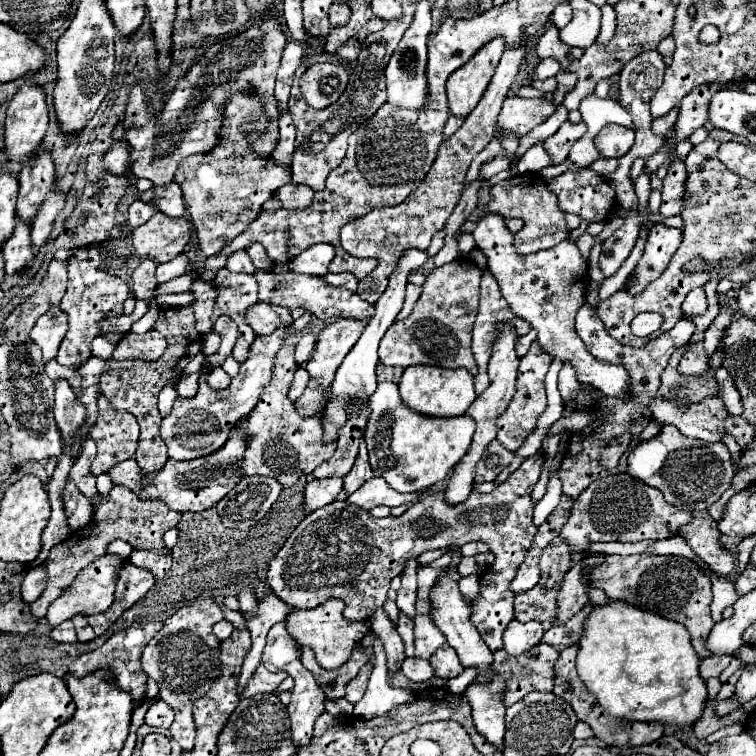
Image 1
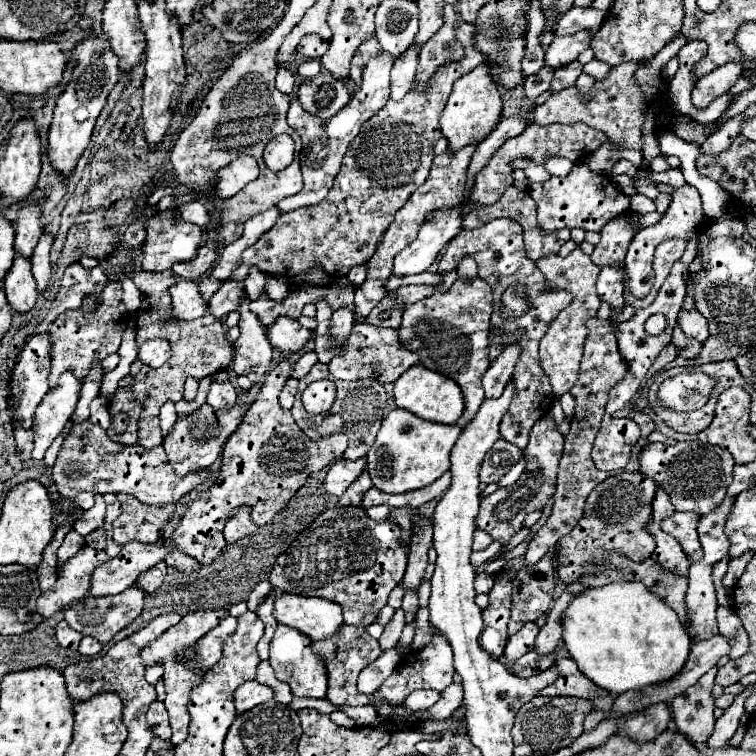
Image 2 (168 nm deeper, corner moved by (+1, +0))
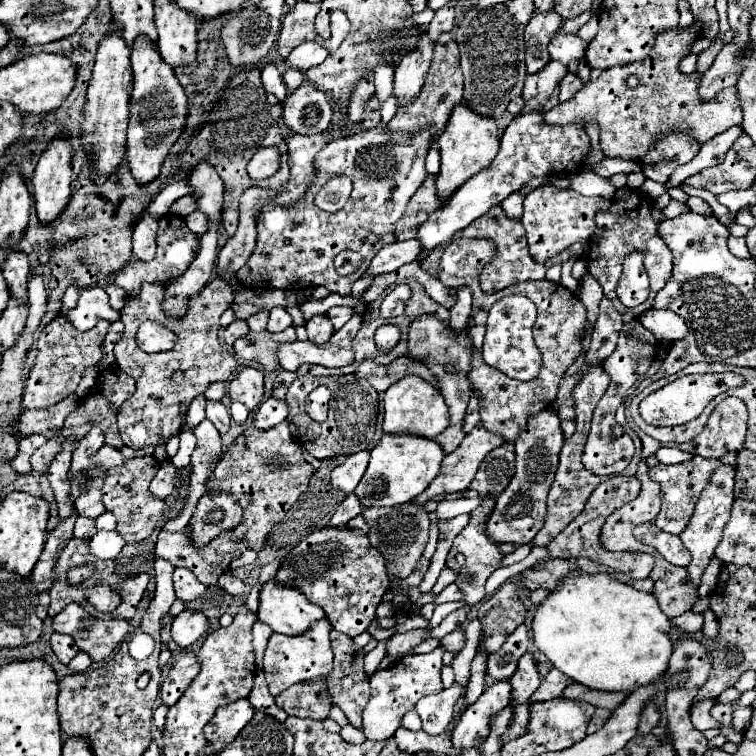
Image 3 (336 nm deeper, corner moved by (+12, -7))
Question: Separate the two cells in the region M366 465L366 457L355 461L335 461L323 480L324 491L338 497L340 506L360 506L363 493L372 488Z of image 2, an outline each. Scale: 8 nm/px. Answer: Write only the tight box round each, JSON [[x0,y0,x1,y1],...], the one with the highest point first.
[[323,459,367,497],[338,471,372,506]]

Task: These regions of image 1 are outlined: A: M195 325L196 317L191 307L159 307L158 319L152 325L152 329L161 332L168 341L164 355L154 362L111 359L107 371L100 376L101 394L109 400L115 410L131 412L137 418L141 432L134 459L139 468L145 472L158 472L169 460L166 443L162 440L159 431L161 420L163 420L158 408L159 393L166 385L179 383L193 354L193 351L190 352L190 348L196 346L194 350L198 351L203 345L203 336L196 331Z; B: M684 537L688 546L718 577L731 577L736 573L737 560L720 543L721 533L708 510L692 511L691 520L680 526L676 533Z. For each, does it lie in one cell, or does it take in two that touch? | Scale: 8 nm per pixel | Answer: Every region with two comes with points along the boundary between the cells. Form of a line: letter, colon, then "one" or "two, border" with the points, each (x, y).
A: one
B: one

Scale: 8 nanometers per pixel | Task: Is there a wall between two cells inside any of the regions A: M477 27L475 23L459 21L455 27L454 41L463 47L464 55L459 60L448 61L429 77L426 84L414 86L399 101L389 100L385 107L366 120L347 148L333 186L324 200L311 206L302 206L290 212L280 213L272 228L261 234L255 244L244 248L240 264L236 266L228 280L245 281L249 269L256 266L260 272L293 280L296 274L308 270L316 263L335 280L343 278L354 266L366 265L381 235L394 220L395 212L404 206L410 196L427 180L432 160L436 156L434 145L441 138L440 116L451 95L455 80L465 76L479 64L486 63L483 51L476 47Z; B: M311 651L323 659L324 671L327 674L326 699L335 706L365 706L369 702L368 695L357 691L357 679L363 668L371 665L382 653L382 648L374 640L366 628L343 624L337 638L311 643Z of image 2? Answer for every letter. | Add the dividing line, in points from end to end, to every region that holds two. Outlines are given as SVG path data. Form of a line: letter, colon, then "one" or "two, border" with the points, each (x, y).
A: one
B: one

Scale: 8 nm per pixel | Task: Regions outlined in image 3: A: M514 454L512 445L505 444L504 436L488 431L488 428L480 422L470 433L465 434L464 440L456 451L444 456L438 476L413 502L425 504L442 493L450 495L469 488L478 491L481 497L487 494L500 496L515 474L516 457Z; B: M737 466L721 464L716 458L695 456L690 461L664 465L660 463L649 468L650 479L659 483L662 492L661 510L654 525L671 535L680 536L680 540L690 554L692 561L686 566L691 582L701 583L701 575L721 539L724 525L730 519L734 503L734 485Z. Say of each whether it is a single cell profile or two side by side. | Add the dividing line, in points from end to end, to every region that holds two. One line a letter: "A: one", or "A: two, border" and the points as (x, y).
A: two, border (505, 445), (494, 448), (479, 463), (468, 485), (469, 487)
B: two, border (720, 463), (711, 473), (707, 484), (699, 494), (691, 517), (679, 535)

